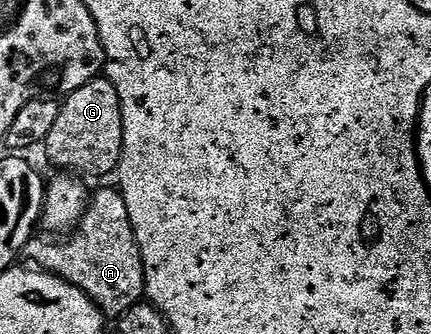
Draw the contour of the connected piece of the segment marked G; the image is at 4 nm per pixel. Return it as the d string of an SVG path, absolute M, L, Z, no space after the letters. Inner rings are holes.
M108 77L92 79L87 85L64 96L61 112L51 125L43 144L45 155L65 173L112 176L123 153L123 113L121 98Z

